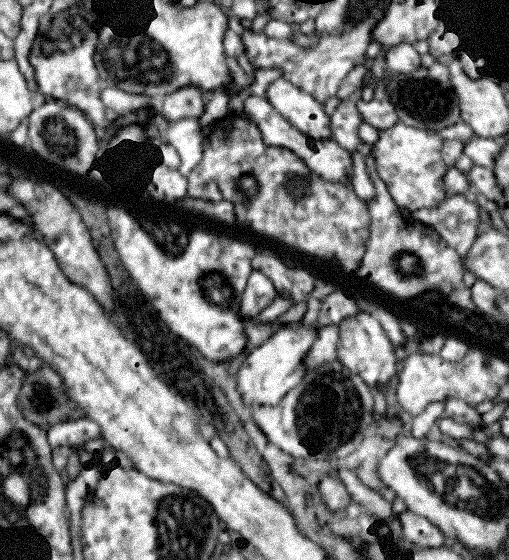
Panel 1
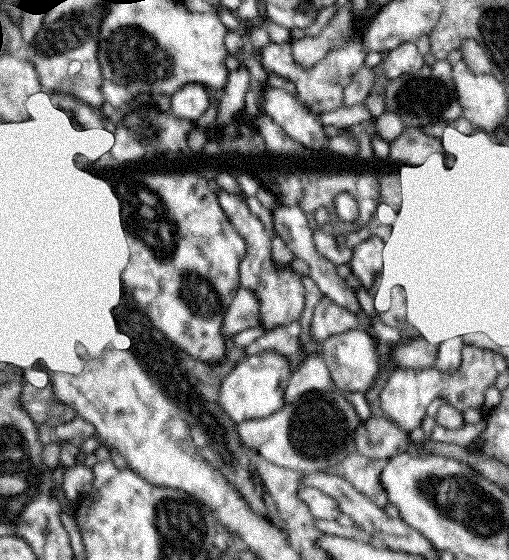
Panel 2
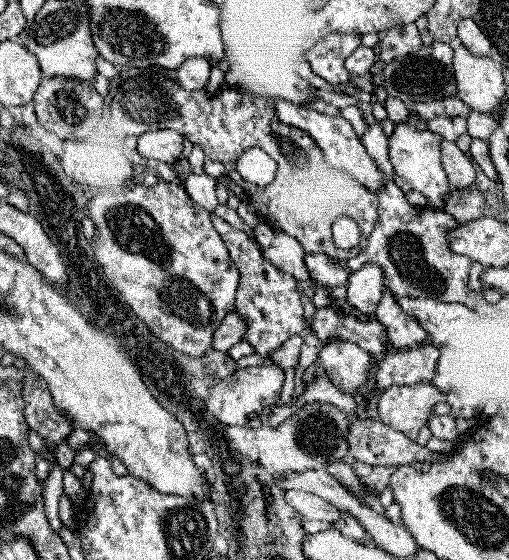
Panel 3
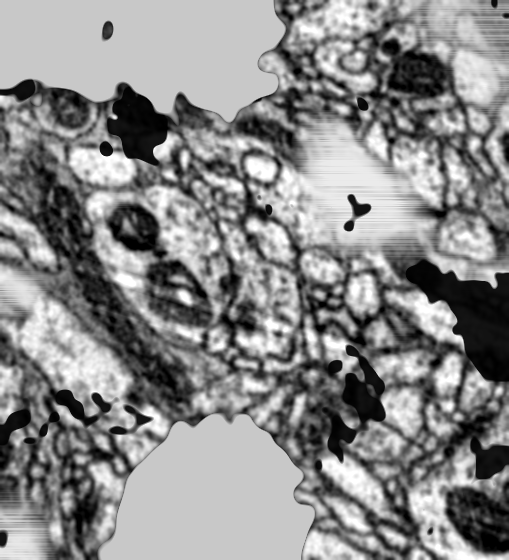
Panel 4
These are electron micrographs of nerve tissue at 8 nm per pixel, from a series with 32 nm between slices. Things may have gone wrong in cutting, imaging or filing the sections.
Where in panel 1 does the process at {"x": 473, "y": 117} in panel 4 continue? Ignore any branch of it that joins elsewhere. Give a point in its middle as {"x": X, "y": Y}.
{"x": 484, "y": 152}

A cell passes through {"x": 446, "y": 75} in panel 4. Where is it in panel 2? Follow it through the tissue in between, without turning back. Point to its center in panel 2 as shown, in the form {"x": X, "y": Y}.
{"x": 429, "y": 97}

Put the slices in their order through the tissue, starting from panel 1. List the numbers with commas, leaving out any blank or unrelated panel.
1, 2, 3, 4

